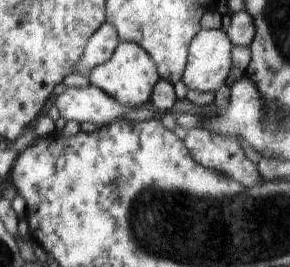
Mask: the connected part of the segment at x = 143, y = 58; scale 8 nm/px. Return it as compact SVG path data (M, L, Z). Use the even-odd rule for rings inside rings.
M120 41L109 61L93 67L87 73L91 86L98 87L114 101L129 108L150 106L150 97L160 80L155 62L151 56L136 43Z

